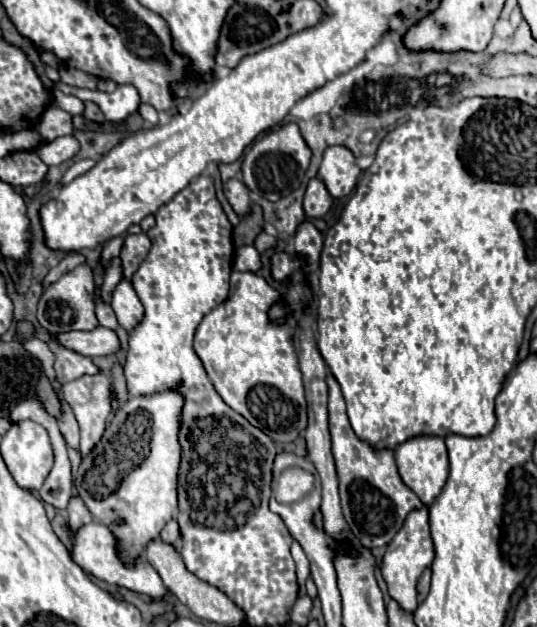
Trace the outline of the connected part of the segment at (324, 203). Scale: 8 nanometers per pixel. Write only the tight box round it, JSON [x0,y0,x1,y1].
[304,177,332,219]

